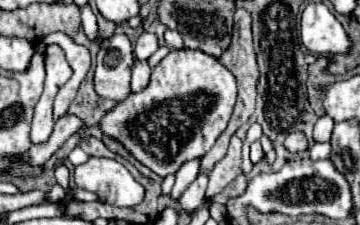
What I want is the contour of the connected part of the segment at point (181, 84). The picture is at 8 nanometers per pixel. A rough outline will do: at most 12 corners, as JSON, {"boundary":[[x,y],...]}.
{"boundary":[[171,50],[99,120],[159,176],[227,128],[235,76]]}

